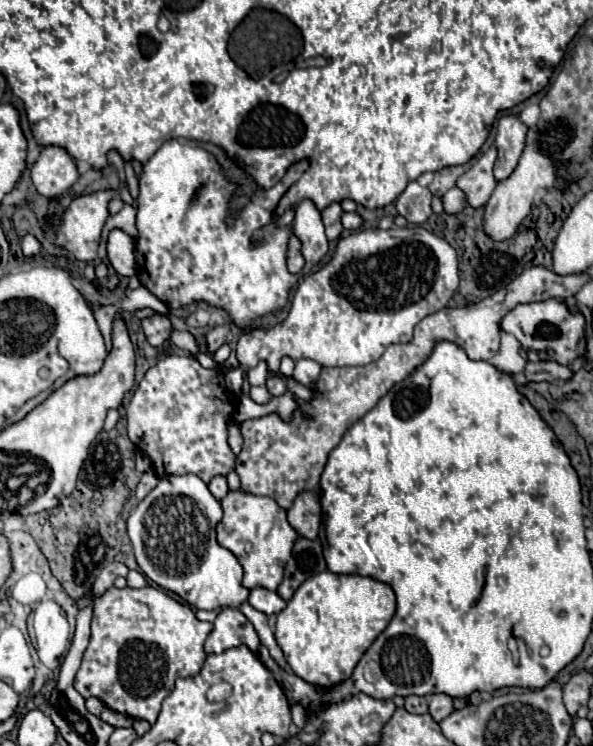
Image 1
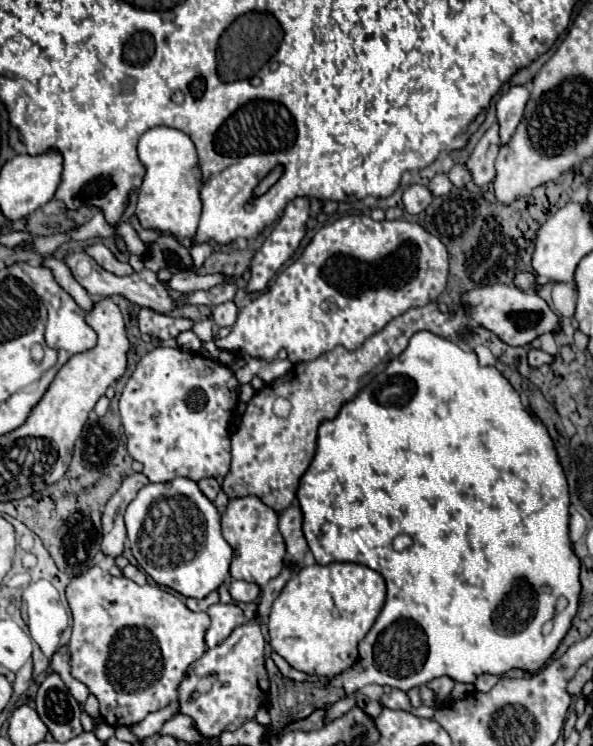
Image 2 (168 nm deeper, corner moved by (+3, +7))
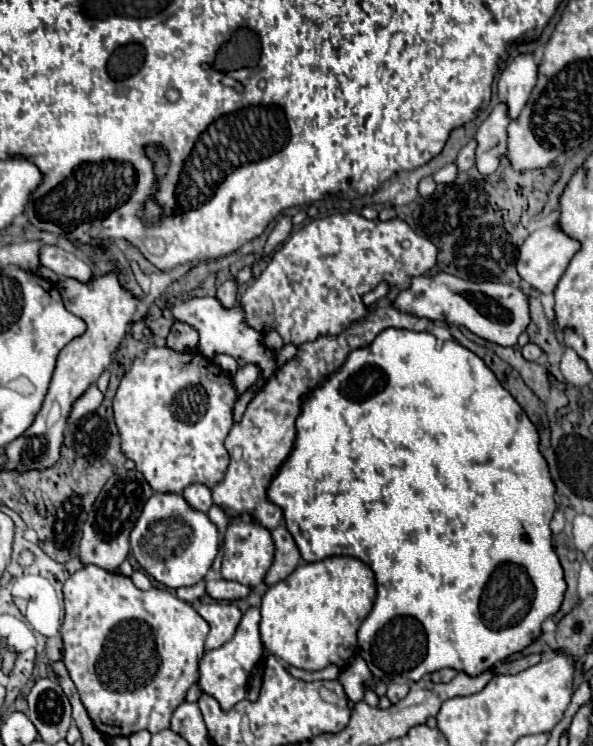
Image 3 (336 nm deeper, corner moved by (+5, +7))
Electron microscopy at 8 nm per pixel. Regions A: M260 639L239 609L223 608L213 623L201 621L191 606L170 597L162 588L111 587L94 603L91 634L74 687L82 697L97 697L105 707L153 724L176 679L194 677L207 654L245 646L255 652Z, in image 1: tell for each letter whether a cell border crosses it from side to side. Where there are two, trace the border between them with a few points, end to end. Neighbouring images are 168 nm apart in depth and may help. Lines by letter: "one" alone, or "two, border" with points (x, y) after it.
A: two, border (213, 623), (203, 642), (203, 650), (206, 654)

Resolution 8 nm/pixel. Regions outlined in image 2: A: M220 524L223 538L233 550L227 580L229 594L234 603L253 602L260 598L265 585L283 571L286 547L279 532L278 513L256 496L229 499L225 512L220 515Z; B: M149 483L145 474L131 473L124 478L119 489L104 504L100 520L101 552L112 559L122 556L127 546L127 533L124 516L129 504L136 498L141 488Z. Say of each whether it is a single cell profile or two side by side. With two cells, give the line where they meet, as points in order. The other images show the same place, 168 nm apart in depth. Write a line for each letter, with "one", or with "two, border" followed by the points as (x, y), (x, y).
A: two, border (229, 579), (250, 581), (261, 589)
B: one

